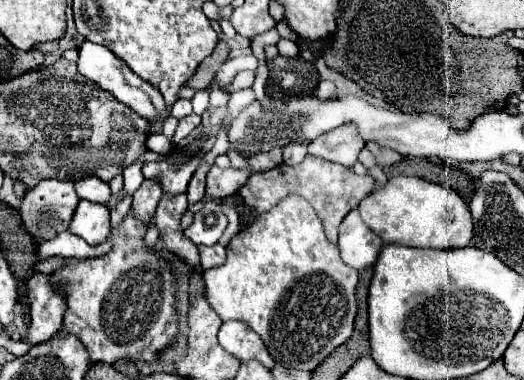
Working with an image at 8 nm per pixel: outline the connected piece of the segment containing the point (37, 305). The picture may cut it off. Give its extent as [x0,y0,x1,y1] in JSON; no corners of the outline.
[26,275,64,345]

